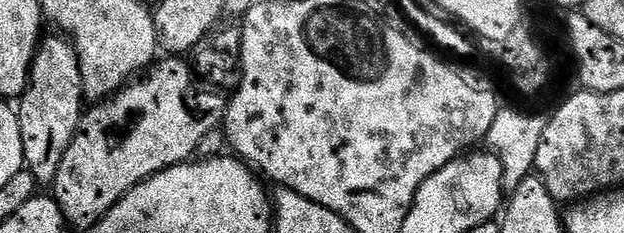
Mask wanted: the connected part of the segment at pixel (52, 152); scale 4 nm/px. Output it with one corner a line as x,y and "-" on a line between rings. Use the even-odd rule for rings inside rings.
46,35
37,45
33,68
29,72
29,86
17,108
25,168
41,186
52,185
55,174
59,174
59,162
63,162
63,154
67,154
67,146
71,146
75,138
83,115
81,104
85,100
77,51
64,35
56,35

